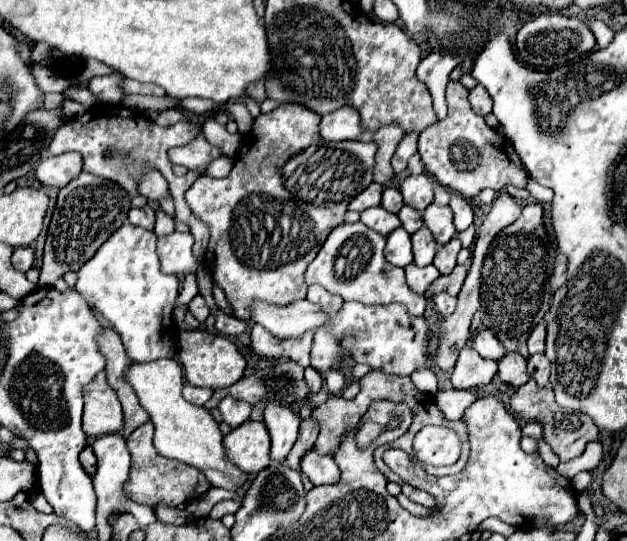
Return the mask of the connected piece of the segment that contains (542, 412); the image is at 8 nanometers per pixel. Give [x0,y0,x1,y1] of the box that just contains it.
[508,378,598,462]

